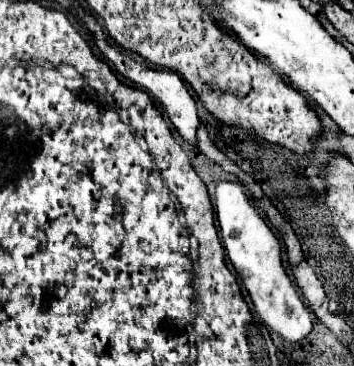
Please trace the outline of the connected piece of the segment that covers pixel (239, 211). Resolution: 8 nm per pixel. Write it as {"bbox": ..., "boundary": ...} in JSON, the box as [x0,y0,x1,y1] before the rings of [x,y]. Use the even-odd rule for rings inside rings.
{"bbox":[217,182,313,342],"boundary":[[[219,182],[217,184],[217,218],[225,244],[225,252],[231,258],[237,274],[241,276],[257,314],[263,322],[275,330],[283,340],[301,342],[311,330],[313,320],[305,304],[301,302],[295,282],[287,276],[281,262],[281,244],[259,212],[249,204],[237,182]]]}

